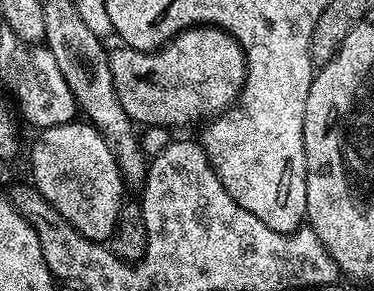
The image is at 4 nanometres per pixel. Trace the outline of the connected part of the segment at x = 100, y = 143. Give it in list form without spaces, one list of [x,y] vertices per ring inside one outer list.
[[[77,120],[61,126],[51,126],[49,130],[40,130],[40,139],[32,146],[32,178],[37,190],[62,216],[66,216],[69,225],[82,236],[101,244],[112,237],[124,194],[124,182],[120,179],[120,166],[117,155],[108,147],[108,141],[100,131],[87,121]]]

